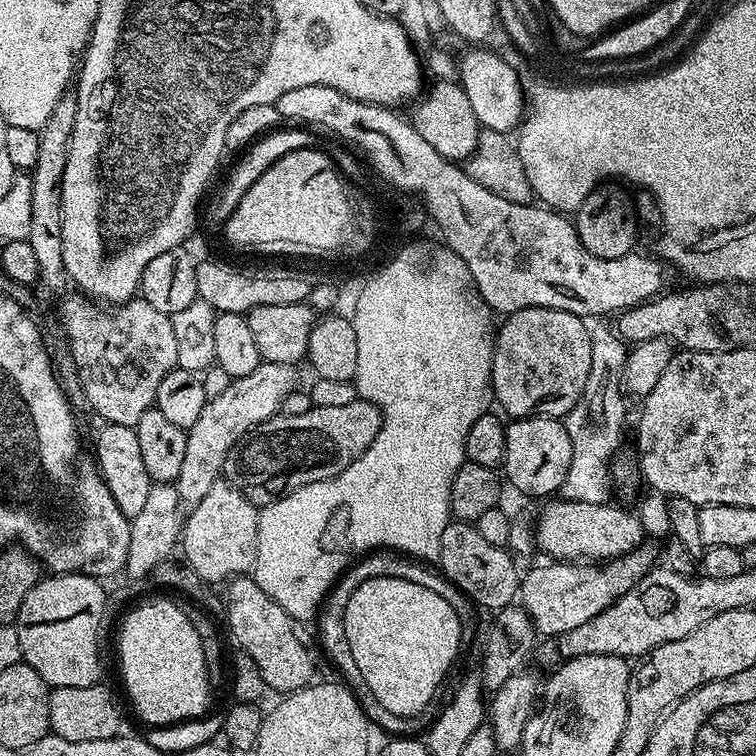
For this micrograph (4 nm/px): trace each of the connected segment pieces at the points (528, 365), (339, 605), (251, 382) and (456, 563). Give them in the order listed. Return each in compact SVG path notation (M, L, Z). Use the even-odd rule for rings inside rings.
M527 308L509 312L503 320L504 325L501 328L499 325L492 345L492 395L495 403L500 403L499 411L508 418L567 416L582 398L582 390L586 390L586 374L590 374L589 325L581 317L553 308Z
M340 577L332 586L332 591L328 593L319 613L318 625L320 624L320 636L318 632L318 644L326 655L332 659L332 664L341 672L343 683L356 693L356 700L360 704L360 709L365 712L369 721L373 725L376 724L386 731L392 732L388 734L416 734L421 730L427 729L434 719L434 712L431 707L426 707L420 711L418 716L399 716L398 714L390 714L386 710L386 706L377 704L373 701L370 690L366 686L366 682L362 678L362 674L358 674L358 666L354 666L354 654L350 654L350 642L346 642L346 626L344 625L344 611L346 610L346 602L350 602L348 594L348 580Z
M262 362L250 374L229 379L219 389L220 392L209 399L208 404L198 414L198 422L187 428L186 454L182 457L182 470L174 481L180 499L180 508L191 510L206 498L210 486L221 479L224 459L239 440L243 440L257 424L266 422L280 412L284 396L295 389L296 370L289 364L269 364Z
M453 519L446 530L442 530L439 571L444 580L460 592L464 591L474 603L491 610L506 608L517 599L522 579L521 573L516 573L516 564L508 551L507 547L499 548L486 542L486 538L478 534L475 523Z

